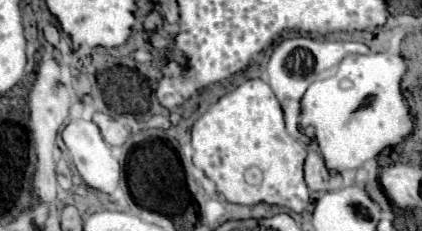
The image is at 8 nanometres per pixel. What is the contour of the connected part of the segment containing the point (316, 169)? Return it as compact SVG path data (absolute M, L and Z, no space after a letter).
M309 151L305 159L305 181L309 191L337 191L343 185L341 175L329 175L317 151Z

